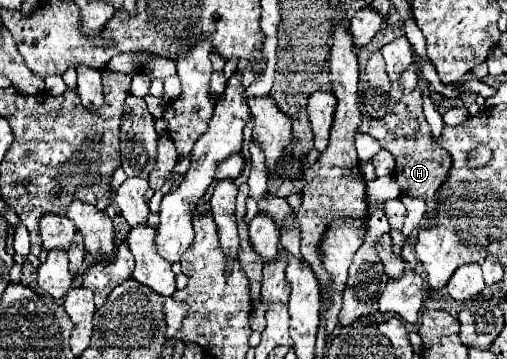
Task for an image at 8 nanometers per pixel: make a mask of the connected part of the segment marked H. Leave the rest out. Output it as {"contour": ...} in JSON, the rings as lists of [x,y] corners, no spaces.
{"contour":[[[408,66],[400,80],[392,84],[390,88],[390,104],[388,112],[382,118],[372,118],[368,134],[380,142],[382,148],[386,148],[396,158],[396,180],[400,184],[402,196],[422,198],[428,206],[426,218],[432,218],[436,212],[436,192],[448,178],[448,170],[452,164],[450,154],[436,144],[436,140],[430,134],[430,126],[422,114],[422,92],[418,86],[418,66]]]}

